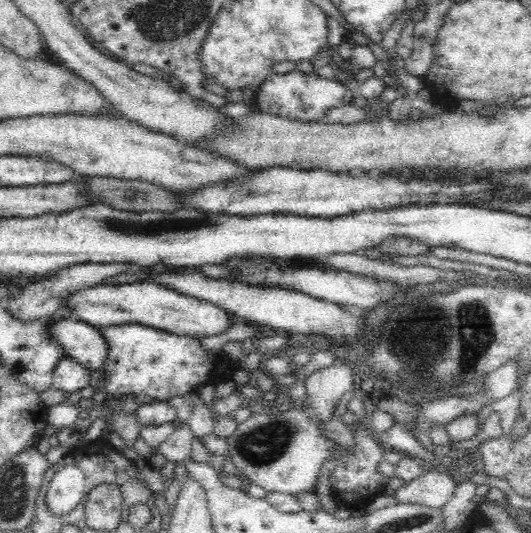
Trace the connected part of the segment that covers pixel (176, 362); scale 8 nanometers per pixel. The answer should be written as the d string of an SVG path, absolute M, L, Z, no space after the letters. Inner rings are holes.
M139 323L109 325L99 328L107 342L107 361L101 369L105 389L110 397L132 393L145 395L155 401L168 401L176 395L196 393L207 381L225 383L232 380L237 365L224 353L204 351L198 338L178 336ZM227 374L227 377L226 377Z

